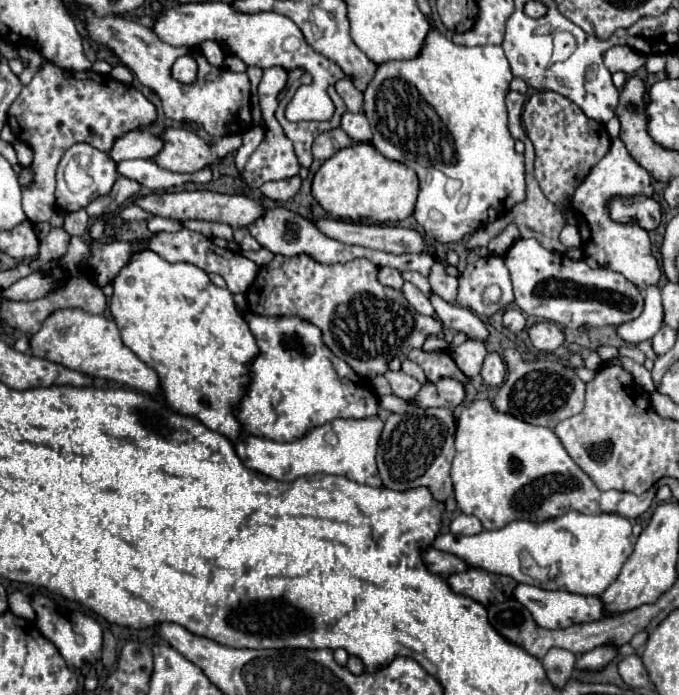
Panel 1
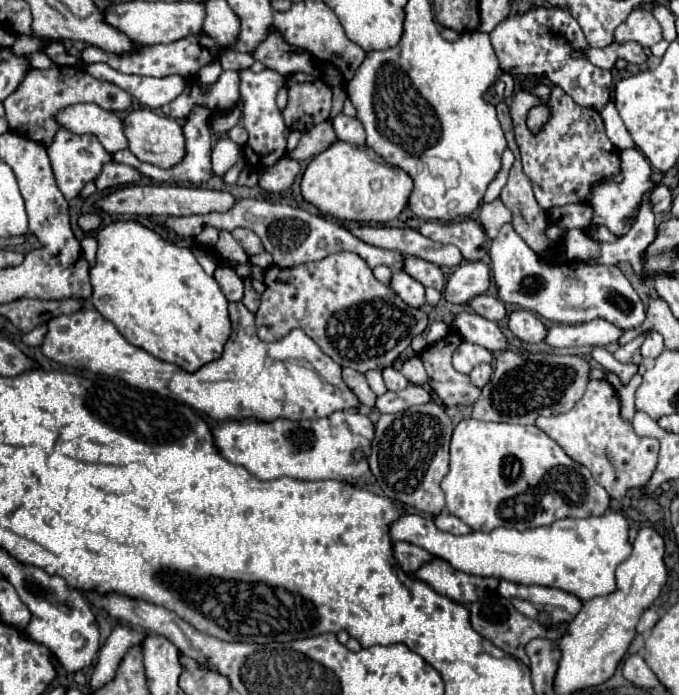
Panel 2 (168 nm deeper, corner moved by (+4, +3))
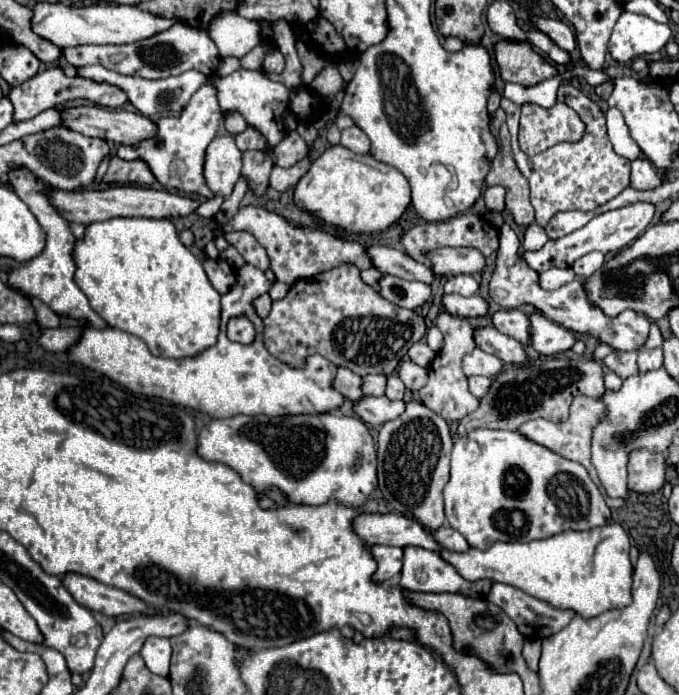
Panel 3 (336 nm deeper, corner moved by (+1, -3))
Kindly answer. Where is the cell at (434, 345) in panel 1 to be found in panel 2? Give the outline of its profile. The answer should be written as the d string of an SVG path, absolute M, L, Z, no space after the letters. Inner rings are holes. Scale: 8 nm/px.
M434 322L428 330L426 330L426 342L432 346L434 342L438 342L440 338L446 338L450 332L450 328L444 322Z

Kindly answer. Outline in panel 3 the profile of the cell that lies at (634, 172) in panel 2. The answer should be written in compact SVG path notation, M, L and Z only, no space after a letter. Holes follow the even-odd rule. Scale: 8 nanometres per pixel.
M637 158L631 162L631 186L639 190L655 188L661 184L661 178L657 176L653 164L647 158Z

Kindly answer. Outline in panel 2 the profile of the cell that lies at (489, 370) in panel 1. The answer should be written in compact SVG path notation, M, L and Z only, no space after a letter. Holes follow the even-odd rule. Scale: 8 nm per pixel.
M478 364L478 366L470 372L472 384L476 384L476 386L480 386L480 388L490 382L490 376L492 376L492 364Z

